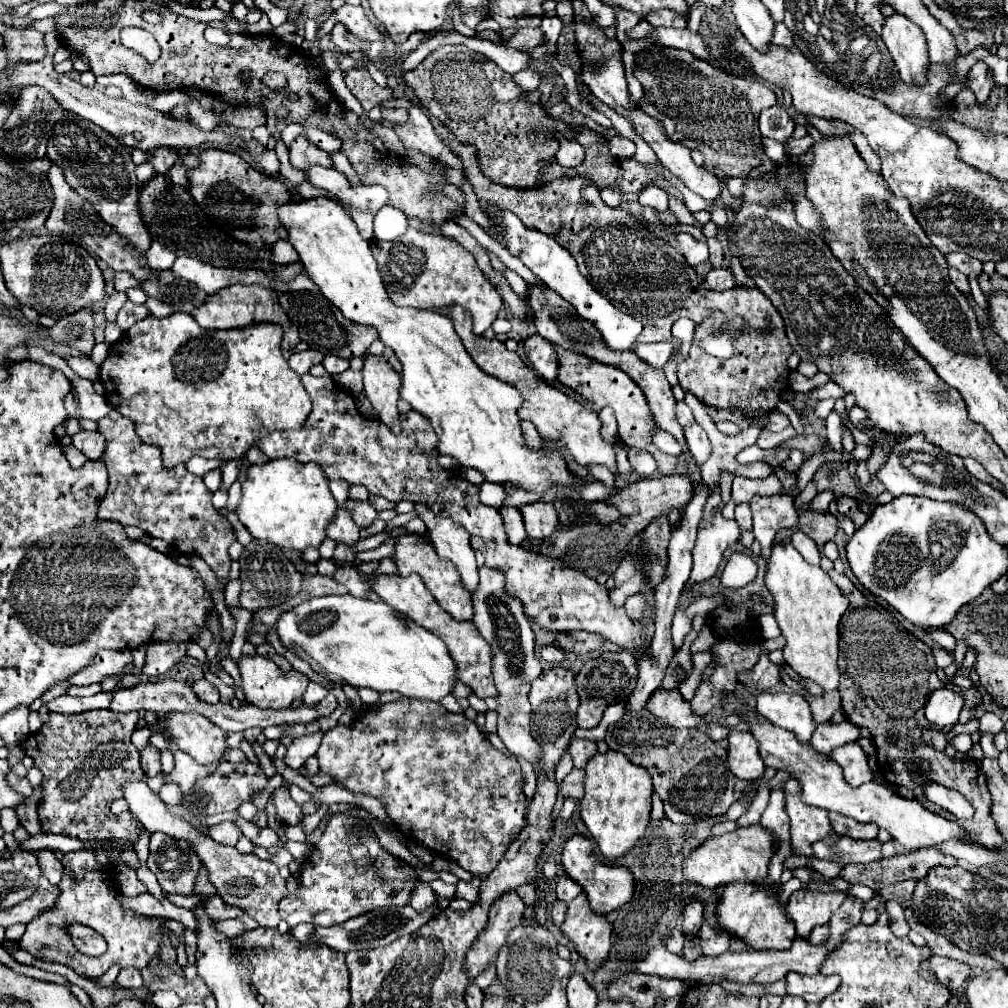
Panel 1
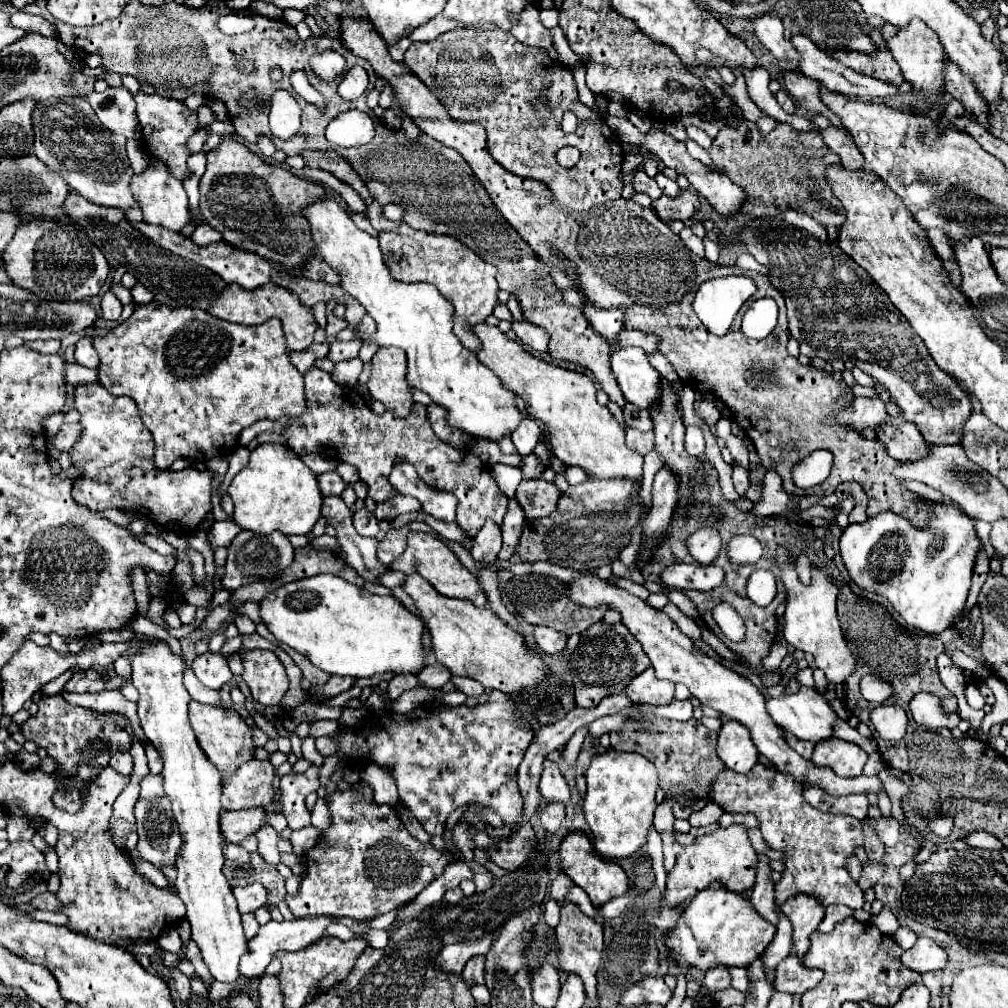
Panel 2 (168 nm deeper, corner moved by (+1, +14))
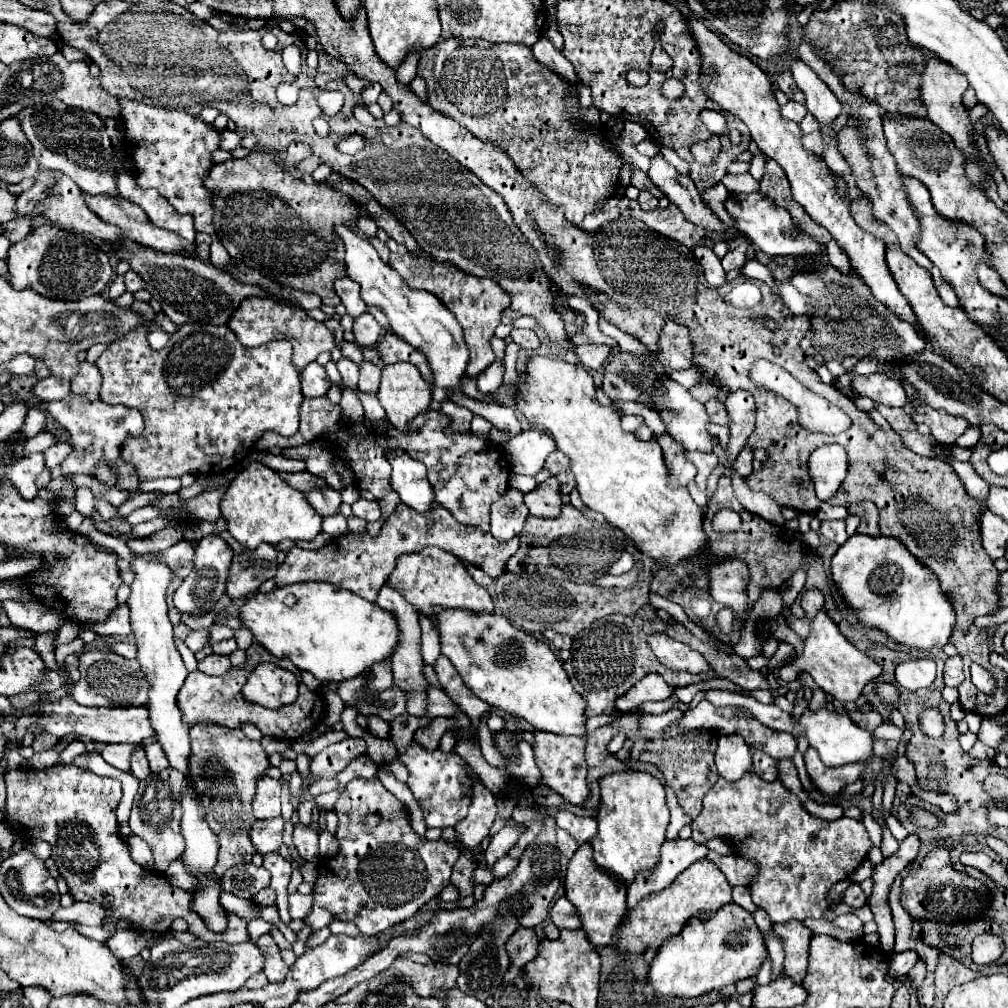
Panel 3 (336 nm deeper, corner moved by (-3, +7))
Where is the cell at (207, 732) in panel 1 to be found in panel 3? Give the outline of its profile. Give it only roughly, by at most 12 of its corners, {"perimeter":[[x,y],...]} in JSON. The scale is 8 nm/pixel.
{"perimeter":[[190,729],[188,777],[220,841],[212,873],[252,861],[260,741]]}

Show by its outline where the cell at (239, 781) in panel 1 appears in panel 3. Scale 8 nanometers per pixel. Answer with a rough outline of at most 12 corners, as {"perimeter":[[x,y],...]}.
{"perimeter":[[264,777],[252,803],[256,819],[280,817],[280,781]]}

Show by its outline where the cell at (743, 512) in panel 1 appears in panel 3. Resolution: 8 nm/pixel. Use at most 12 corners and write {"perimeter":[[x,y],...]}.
{"perimeter":[[746,445],[734,461],[744,479],[752,473],[752,449]]}

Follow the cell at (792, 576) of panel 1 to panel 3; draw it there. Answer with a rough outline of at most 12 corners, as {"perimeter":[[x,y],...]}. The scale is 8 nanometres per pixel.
{"perimeter":[[824,609],[804,653],[778,675],[810,673],[824,693],[856,701],[882,667],[838,631]]}

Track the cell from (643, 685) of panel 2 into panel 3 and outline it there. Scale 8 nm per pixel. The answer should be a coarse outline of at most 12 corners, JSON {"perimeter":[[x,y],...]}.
{"perimeter":[[650,673],[624,697],[616,709],[630,711],[646,701],[664,701],[674,687]]}

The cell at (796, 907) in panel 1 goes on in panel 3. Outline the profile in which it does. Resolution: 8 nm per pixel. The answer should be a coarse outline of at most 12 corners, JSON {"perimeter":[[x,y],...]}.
{"perimeter":[[800,921],[774,925],[784,945],[784,975],[806,977],[812,933]]}

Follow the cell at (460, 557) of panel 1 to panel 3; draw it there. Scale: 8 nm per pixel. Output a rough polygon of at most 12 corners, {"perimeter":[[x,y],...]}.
{"perimeter":[[388,451],[392,489],[412,509],[430,509],[434,491],[424,463]]}

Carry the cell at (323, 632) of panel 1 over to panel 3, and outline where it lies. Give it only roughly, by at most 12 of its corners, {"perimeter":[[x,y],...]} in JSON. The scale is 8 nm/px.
{"perimeter":[[324,581],[256,591],[240,621],[334,683],[392,657],[388,611]]}

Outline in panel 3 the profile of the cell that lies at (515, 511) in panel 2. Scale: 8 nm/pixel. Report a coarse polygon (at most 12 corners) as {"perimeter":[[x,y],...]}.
{"perimeter":[[400,503],[378,537],[290,549],[282,587],[328,581],[374,601],[396,559],[428,545],[496,579],[518,537]]}

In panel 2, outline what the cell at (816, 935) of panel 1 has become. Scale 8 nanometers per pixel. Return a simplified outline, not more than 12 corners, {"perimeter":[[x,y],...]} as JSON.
{"perimeter":[[826,906],[818,930],[830,932],[852,910],[848,906]]}

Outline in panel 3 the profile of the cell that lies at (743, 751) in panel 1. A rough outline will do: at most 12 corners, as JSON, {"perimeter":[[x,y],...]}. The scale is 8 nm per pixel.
{"perimeter":[[740,735],[720,737],[714,761],[720,777],[752,771],[752,751]]}

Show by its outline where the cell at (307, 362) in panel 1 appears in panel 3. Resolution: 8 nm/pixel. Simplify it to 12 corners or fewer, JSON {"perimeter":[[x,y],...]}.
{"perimeter":[[310,363],[300,373],[304,397],[326,397],[324,367]]}

